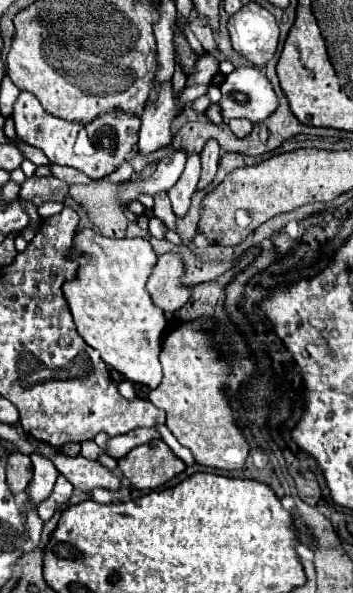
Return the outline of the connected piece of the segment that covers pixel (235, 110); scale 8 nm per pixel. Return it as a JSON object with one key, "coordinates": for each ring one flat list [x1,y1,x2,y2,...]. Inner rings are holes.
{"coordinates":[[236,67,220,85,220,111,224,119,250,119,262,123,276,109,276,95,262,71,256,67]]}

